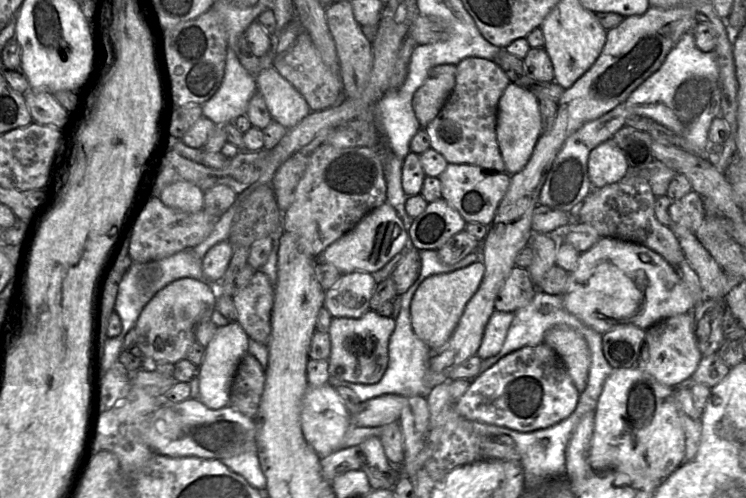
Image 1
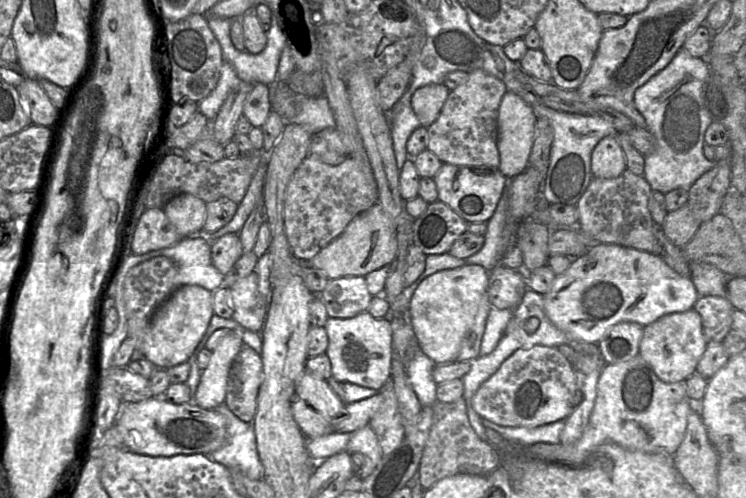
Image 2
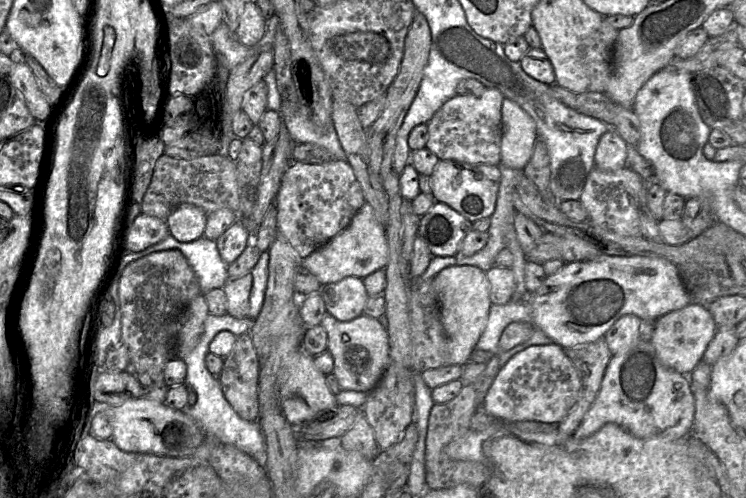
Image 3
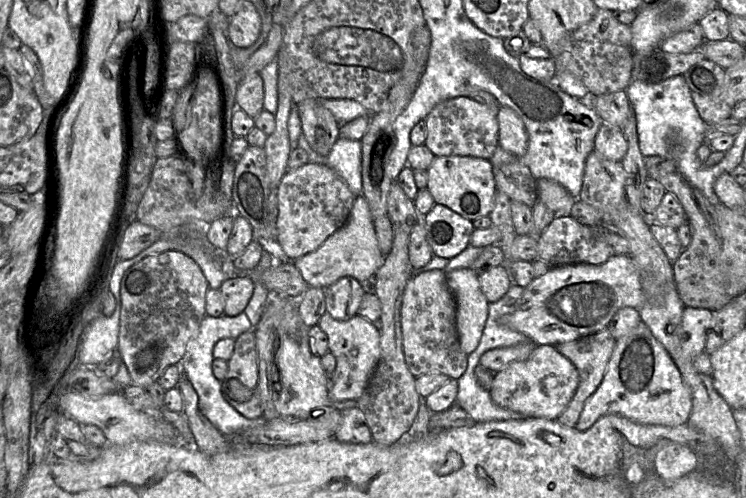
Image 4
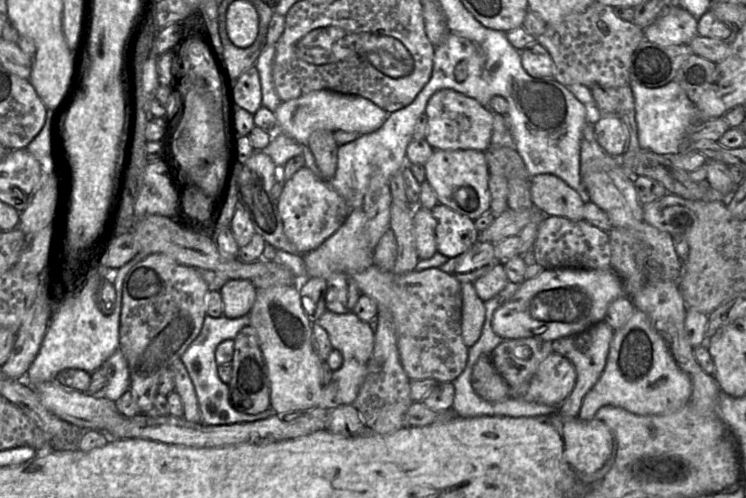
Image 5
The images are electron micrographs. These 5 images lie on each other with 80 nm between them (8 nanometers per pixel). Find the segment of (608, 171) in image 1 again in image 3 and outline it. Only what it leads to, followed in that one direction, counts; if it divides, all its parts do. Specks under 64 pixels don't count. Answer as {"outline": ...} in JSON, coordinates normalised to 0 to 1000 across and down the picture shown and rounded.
{"outline":[[[816,257],[803,279],[798,303],[798,333],[810,343],[824,343],[840,335],[839,283]]]}

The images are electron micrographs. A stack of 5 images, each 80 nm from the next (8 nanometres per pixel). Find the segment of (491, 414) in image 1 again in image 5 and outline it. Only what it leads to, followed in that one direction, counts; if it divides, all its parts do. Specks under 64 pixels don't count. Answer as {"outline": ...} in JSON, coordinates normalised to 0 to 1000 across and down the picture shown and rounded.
{"outline":[[[741,707],[723,733],[704,787],[686,789],[686,797],[749,819],[768,785],[772,761],[767,727]]]}

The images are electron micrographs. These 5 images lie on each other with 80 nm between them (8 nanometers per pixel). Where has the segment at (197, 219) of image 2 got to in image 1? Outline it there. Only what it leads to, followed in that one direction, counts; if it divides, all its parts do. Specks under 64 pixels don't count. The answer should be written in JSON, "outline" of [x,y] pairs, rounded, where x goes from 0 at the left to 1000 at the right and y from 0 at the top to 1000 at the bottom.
{"outline":[[[239,363],[220,376],[213,398],[223,414],[260,428],[272,420],[272,392],[273,384],[259,367]]]}

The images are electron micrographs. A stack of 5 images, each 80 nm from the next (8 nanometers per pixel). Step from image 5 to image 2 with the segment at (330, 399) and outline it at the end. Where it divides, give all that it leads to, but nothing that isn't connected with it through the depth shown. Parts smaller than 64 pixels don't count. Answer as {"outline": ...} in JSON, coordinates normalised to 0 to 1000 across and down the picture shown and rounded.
{"outline":[[[487,627],[472,641],[441,637],[434,659],[441,681],[437,713],[444,727],[446,759],[503,783],[523,765],[527,725],[527,653],[523,645],[503,641],[495,627]]]}

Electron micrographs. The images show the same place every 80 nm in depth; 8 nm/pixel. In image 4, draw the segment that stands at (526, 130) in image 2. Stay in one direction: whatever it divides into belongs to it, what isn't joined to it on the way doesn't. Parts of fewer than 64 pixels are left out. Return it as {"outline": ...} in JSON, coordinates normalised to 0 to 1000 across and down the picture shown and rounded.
{"outline":[[[670,213],[668,249],[670,295],[693,317],[700,317],[708,297],[708,267],[701,241],[688,219]]]}

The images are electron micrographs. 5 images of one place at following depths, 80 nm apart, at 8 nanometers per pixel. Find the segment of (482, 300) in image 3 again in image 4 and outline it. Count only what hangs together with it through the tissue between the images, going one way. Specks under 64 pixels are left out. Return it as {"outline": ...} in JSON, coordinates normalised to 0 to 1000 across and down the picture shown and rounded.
{"outline":[[[630,538],[598,546],[598,566],[611,606],[611,661],[619,705],[630,713],[642,693],[655,606],[647,590],[642,552]]]}

